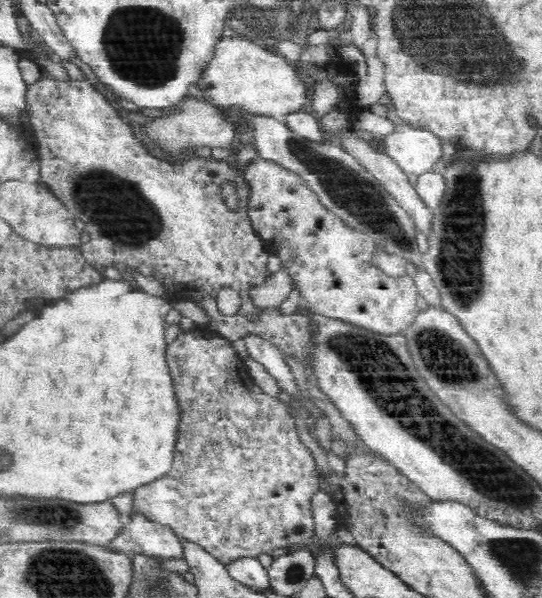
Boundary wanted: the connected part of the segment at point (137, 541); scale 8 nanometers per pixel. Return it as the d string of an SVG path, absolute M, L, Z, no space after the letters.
M131 515L132 521L125 525L122 533L118 535L117 539L107 544L100 545L102 549L110 553L124 553L131 558L142 555L148 558L162 559L178 559L178 561L186 561L186 550L184 544L179 537L174 535L171 529L146 521L139 515Z

